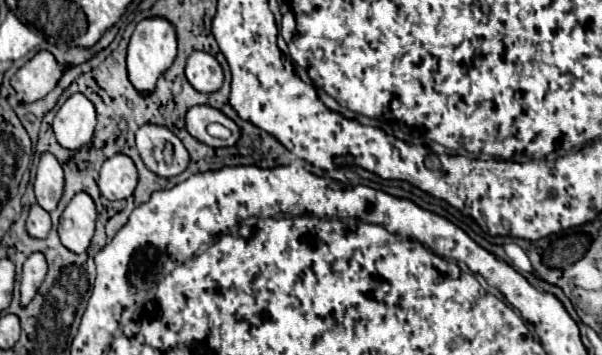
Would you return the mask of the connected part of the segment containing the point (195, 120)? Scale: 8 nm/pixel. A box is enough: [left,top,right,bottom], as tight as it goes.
[185,106,239,148]

